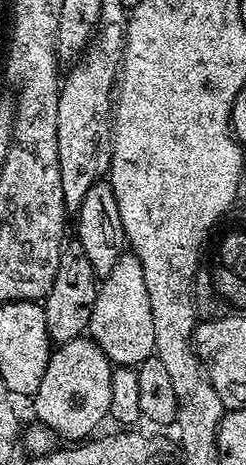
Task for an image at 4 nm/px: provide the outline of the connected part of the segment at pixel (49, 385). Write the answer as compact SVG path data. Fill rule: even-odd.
M80 336L52 349L51 359L45 368L45 376L41 376L41 388L37 388L37 392L33 396L34 421L38 425L46 426L52 434L60 439L67 438L63 440L90 439L98 431L95 429L102 424L103 418L105 422L109 415L109 396L111 395L109 384L112 369L113 363L105 356L105 352L101 352L98 344L91 341L90 337Z

